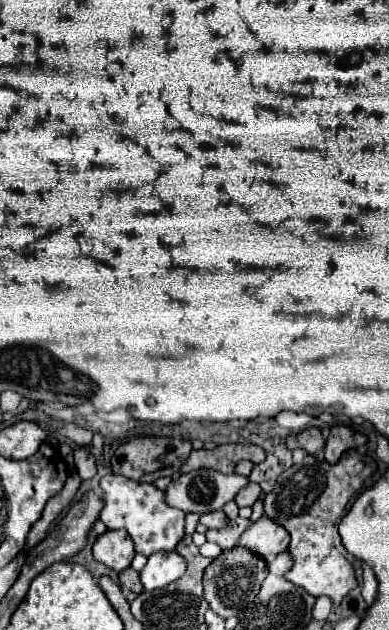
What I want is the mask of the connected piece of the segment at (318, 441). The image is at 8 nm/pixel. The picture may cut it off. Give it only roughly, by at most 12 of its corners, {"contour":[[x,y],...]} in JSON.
{"contour":[[318,428],[298,432],[298,446],[312,456],[324,450]]}

